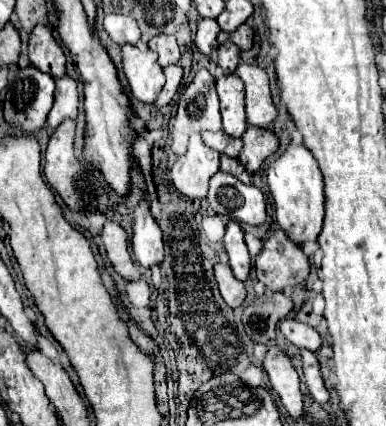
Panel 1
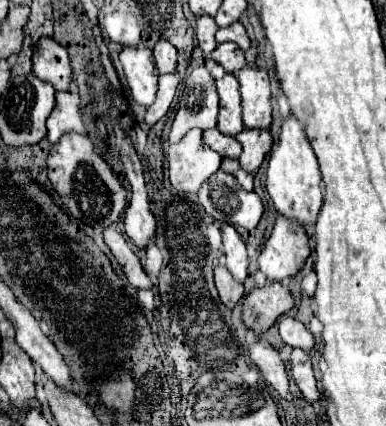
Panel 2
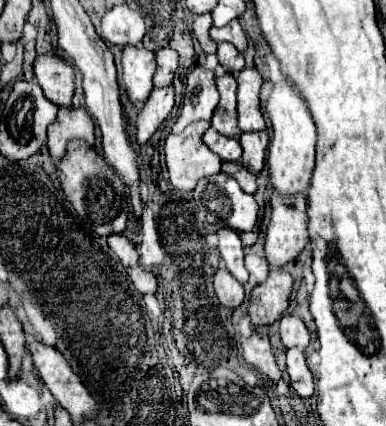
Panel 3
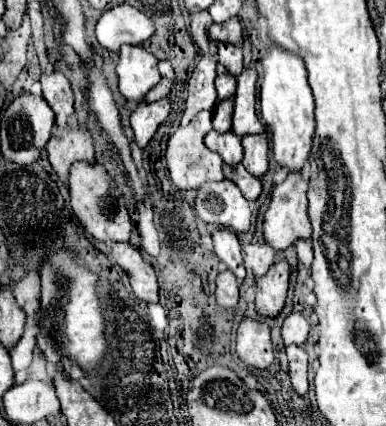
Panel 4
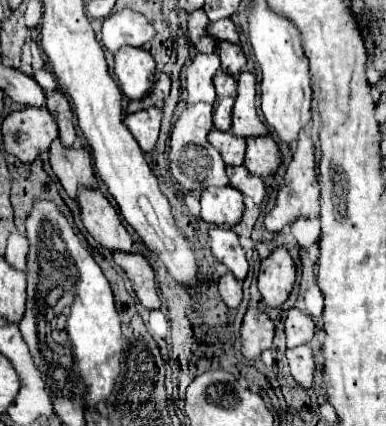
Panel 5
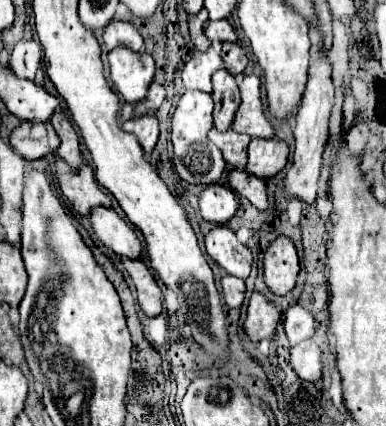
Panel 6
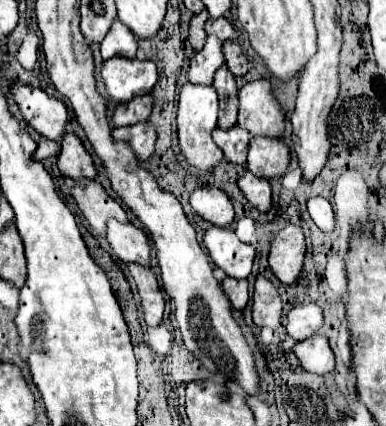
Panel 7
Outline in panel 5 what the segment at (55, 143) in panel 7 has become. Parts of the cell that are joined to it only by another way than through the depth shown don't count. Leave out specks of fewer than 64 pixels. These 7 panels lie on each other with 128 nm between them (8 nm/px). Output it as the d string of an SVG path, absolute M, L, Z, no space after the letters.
M22 108L2 120L2 142L6 154L32 162L58 138L58 126L46 108Z

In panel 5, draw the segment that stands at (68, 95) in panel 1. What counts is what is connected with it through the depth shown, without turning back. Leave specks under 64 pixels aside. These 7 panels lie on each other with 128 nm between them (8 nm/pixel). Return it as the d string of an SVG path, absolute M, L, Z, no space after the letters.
M58 138L50 144L50 166L58 182L64 186L66 194L70 198L76 198L78 186L98 186L94 168L92 168L92 156L86 148L74 148L64 146Z

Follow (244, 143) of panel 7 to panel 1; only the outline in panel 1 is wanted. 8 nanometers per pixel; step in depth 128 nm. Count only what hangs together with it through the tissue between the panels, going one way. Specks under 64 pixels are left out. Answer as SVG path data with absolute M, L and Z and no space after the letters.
M218 130L218 132L202 132L202 140L204 140L206 146L218 150L220 154L228 154L232 158L236 158L238 152L244 146L242 138L232 138L226 132L222 132L222 130Z

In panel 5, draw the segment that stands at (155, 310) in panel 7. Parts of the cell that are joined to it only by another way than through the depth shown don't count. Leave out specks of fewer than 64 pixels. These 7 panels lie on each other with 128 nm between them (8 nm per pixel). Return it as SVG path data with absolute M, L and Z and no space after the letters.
M114 252L114 262L130 278L140 304L146 306L148 310L160 308L156 278L150 262L142 254L134 254L134 252Z

